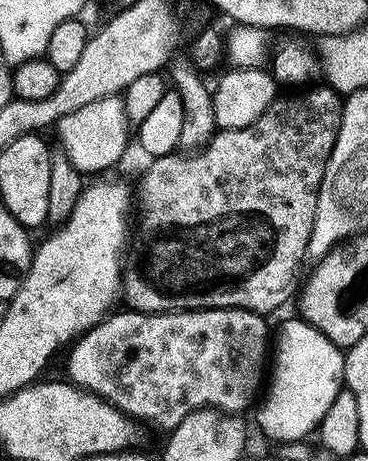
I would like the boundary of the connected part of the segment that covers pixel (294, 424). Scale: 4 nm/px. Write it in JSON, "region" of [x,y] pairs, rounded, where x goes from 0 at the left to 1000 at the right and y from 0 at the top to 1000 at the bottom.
{"region":[[[815,688],[785,692],[764,711],[747,718],[747,751],[736,761],[736,803],[726,813],[726,837],[715,848],[698,892],[698,918],[712,935],[736,952],[755,952],[764,965],[783,965],[826,954],[870,928],[878,905],[889,905],[889,887],[899,887],[899,870],[932,844],[932,816],[938,811],[940,764],[908,748],[897,735],[878,731],[867,714],[832,701]]]}

